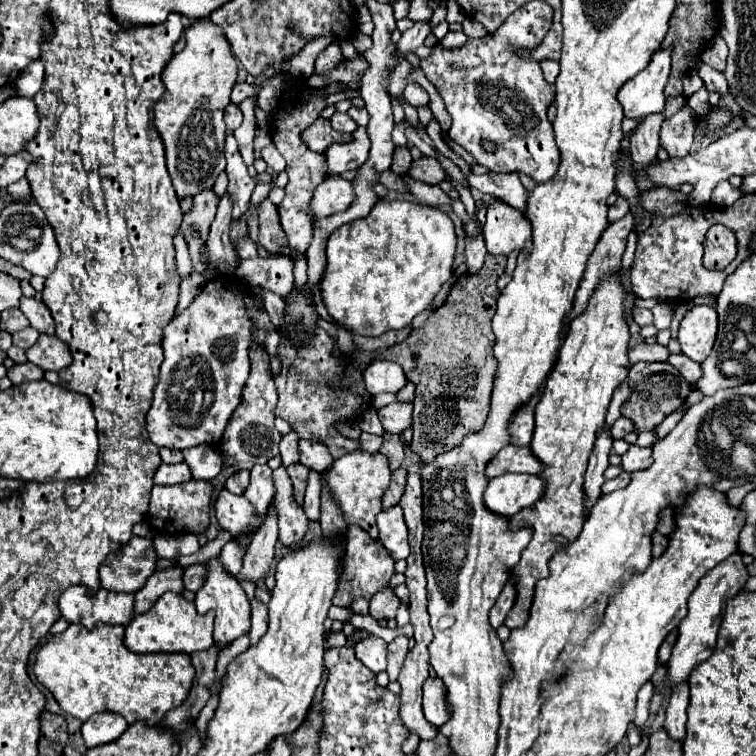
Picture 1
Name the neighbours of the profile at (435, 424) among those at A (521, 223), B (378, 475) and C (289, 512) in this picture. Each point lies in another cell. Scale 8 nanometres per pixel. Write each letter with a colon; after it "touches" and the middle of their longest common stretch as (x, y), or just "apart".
A: touches (497, 254)
B: apart
C: apart

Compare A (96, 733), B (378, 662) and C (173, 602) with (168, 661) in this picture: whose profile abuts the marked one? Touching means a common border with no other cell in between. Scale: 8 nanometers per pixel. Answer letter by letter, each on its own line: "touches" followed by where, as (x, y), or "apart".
A: touches (108, 711)
B: apart
C: touches (147, 653)

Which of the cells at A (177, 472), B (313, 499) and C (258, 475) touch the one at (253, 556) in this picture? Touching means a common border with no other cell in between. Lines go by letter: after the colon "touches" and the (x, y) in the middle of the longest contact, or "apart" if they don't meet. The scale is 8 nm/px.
A: apart
B: apart
C: touches (267, 511)

